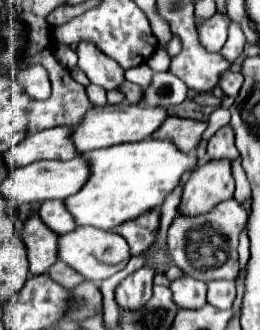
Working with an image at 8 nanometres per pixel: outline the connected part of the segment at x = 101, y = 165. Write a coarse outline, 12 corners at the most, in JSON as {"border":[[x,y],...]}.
{"border":[[154,138],[92,150],[66,198],[76,224],[112,230],[158,210],[198,168]]}

